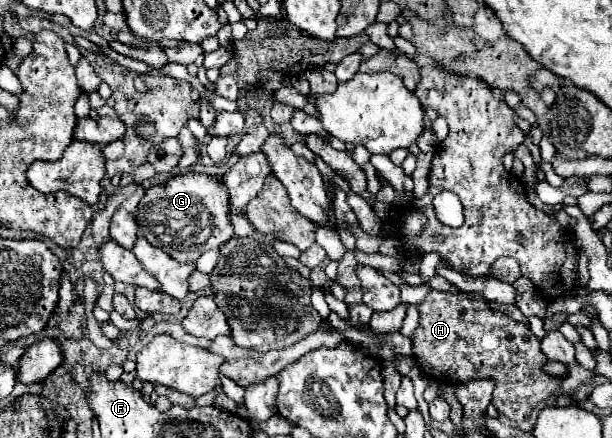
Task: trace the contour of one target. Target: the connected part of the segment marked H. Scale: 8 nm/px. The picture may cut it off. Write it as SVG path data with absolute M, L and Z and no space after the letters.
M431 289L425 301L417 305L417 309L421 313L421 319L419 319L419 327L415 329L411 341L413 341L413 353L427 377L439 377L439 381L445 381L445 383L495 377L497 387L493 395L493 405L501 415L513 421L525 421L537 403L563 393L561 377L545 373L543 367L549 359L541 351L541 341L531 333L529 325L519 323L511 319L509 315L491 309L489 301L483 295L467 293L467 291L451 293L451 291Z

